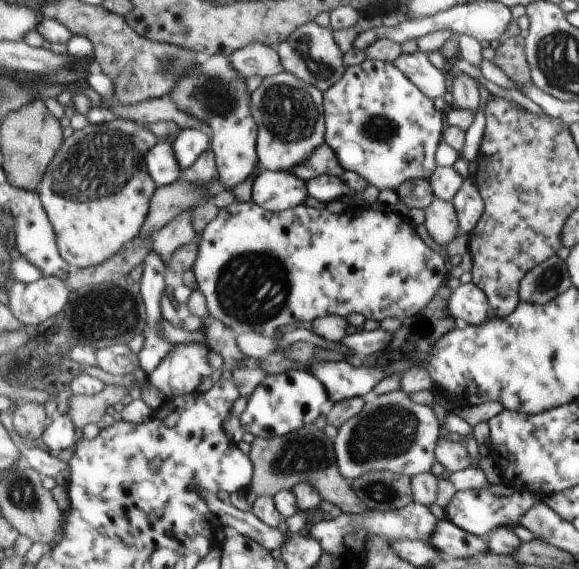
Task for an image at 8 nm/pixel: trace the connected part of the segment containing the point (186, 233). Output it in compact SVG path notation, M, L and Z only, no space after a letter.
M192 211L182 213L153 237L152 249L164 259L166 264L181 247L199 238L194 229Z

